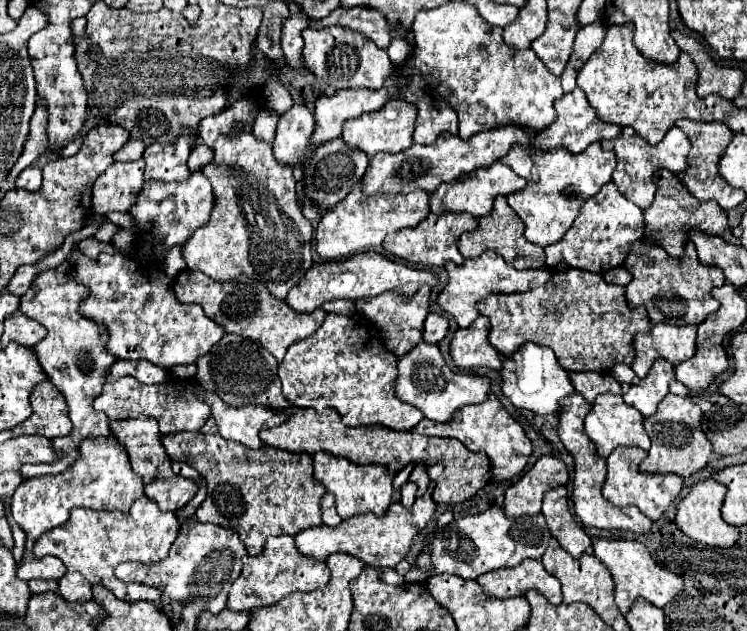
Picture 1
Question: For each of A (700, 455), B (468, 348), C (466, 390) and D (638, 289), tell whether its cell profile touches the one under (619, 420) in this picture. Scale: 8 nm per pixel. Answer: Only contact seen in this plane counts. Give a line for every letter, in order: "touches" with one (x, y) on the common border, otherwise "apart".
A: touches (647, 433)
B: apart
C: apart
D: apart

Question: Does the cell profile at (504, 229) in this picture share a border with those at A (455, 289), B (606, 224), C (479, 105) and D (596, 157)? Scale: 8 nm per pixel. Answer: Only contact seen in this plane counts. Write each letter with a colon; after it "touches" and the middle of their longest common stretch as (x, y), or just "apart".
A: touches (504, 260)
B: touches (544, 256)
C: apart
D: touches (523, 223)

